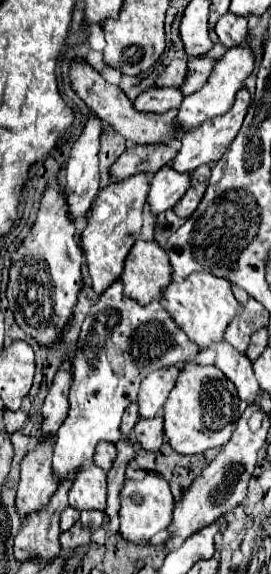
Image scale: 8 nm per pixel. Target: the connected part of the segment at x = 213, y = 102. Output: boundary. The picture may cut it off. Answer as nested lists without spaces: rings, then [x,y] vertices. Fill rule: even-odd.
[[[246,42],[240,44],[240,46],[234,46],[234,48],[228,48],[226,54],[214,64],[214,70],[208,76],[206,84],[198,92],[186,96],[182,106],[178,108],[180,132],[186,134],[188,130],[200,126],[204,120],[226,114],[232,108],[232,104],[234,104],[234,94],[244,84],[244,80],[252,74],[252,70],[254,70],[254,52],[252,52],[252,48]]]

